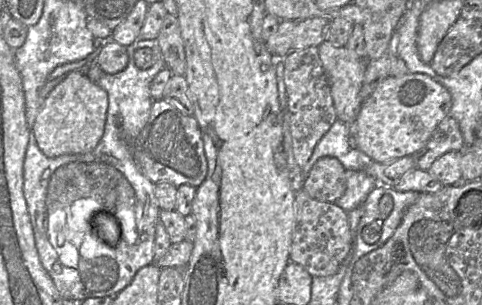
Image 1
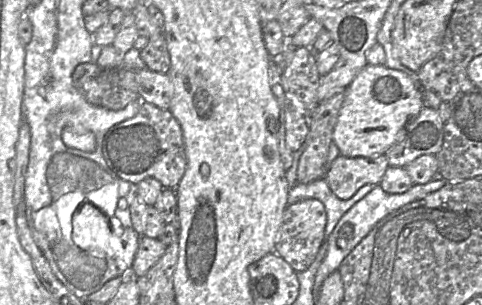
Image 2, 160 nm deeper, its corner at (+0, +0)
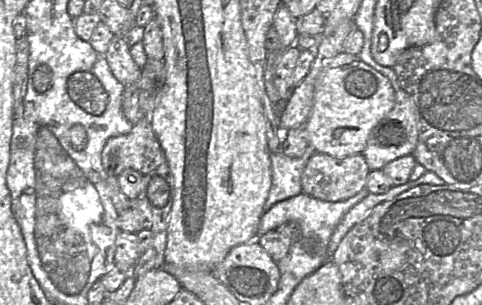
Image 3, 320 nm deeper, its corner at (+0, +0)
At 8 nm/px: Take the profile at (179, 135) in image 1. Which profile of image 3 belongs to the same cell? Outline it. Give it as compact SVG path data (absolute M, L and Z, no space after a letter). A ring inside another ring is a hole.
M149 116L140 119L130 133L108 139L101 160L104 169L113 177L126 169L145 175L167 162Z

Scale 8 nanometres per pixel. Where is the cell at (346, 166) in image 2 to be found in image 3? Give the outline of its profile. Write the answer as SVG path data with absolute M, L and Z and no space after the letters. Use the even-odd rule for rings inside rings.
M316 152L308 159L303 169L301 175L302 193L323 201L337 202L347 200L366 188L369 172L370 169L362 154L336 158Z

